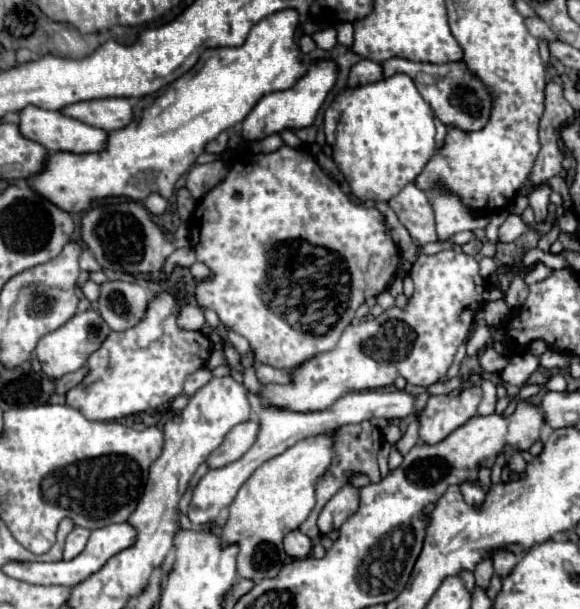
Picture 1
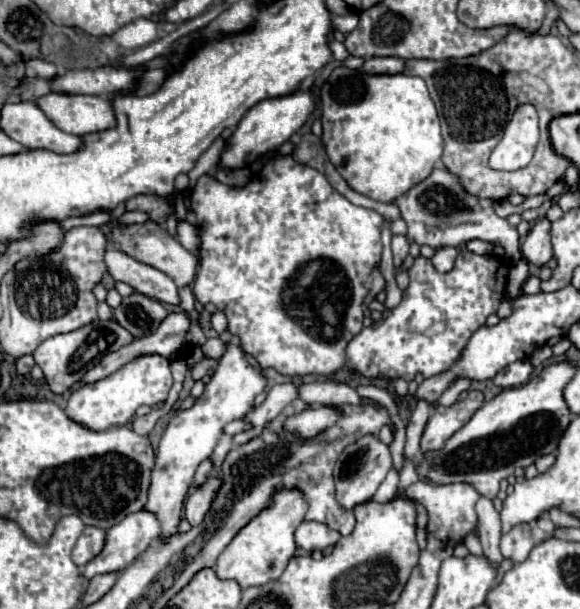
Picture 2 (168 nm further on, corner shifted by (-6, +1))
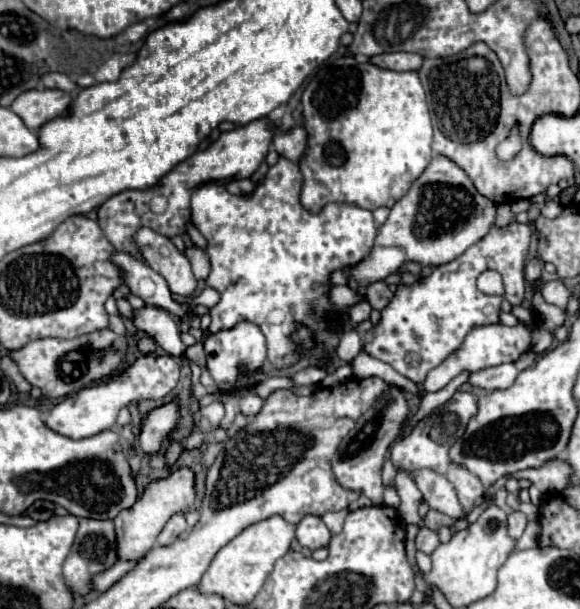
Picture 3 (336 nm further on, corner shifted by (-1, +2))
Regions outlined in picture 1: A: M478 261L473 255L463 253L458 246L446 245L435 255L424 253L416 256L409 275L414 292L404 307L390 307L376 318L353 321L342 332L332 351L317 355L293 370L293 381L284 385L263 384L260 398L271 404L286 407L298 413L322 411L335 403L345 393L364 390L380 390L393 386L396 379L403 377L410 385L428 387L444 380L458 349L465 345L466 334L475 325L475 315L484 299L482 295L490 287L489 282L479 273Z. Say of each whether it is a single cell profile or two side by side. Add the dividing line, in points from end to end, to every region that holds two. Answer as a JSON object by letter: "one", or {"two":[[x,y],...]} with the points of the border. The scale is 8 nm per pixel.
{"A":"one"}

